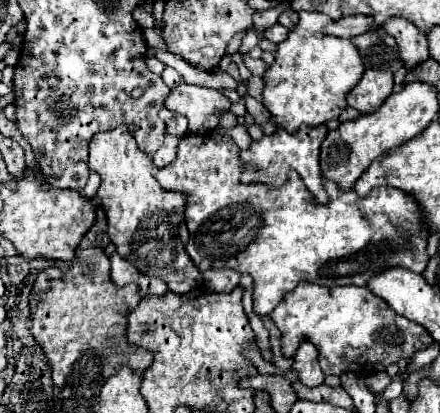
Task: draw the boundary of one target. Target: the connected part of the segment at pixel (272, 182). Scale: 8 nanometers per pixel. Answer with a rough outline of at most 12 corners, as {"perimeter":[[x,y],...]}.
{"perimeter":[[326,125],[292,135],[282,129],[240,151],[242,183],[282,187],[296,171],[318,203]]}

